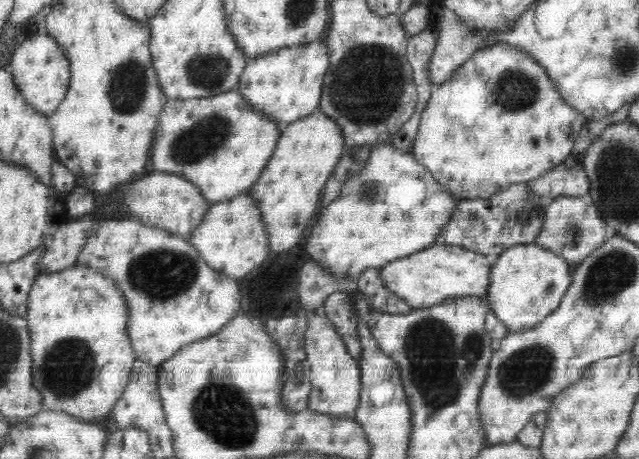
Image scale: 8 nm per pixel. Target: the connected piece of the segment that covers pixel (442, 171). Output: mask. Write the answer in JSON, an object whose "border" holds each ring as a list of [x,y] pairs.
{"border":[[[493,45],[478,50],[471,58],[468,58],[454,73],[451,78],[442,82],[439,86],[435,86],[431,98],[423,110],[421,122],[417,130],[417,136],[413,140],[413,147],[410,153],[420,163],[423,164],[433,174],[436,182],[439,182],[447,191],[453,195],[455,199],[461,201],[463,199],[472,198],[489,198],[497,191],[502,191],[511,186],[511,184],[521,184],[521,182],[531,182],[537,178],[544,176],[551,169],[555,169],[558,165],[563,164],[570,156],[572,156],[574,142],[586,123],[583,113],[571,107],[563,97],[559,94],[559,88],[549,79],[547,69],[537,63],[529,53],[513,47],[511,45]]]}

